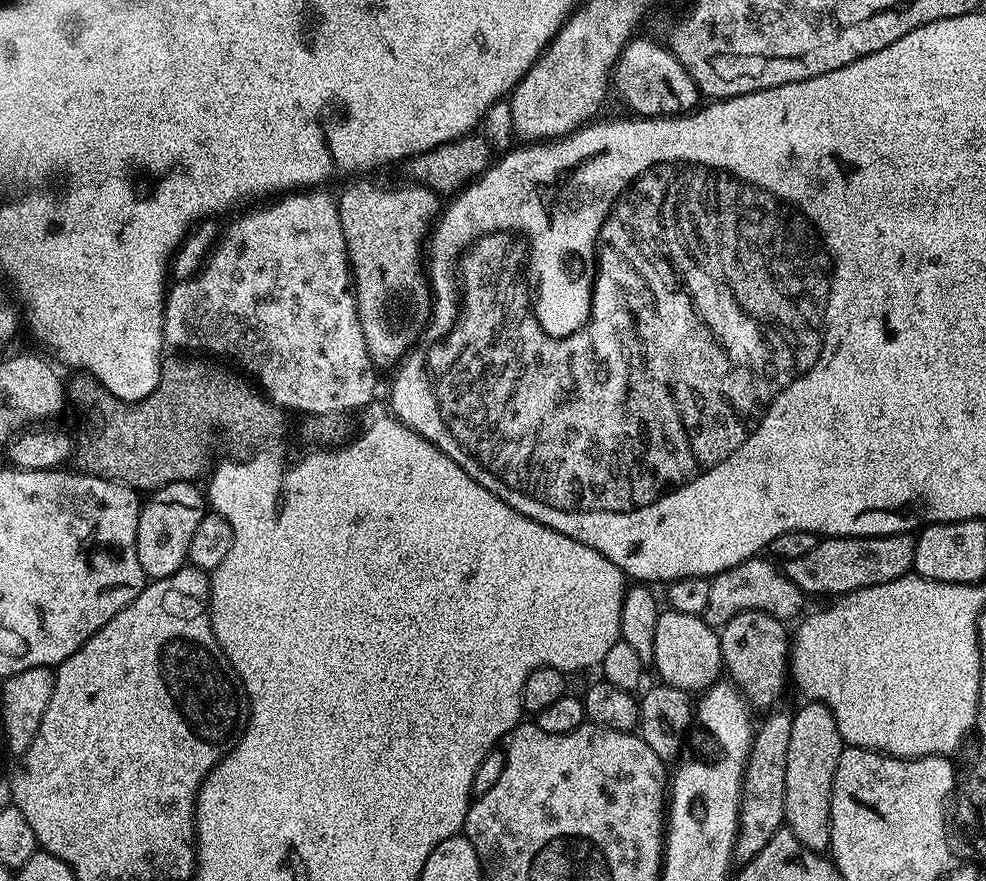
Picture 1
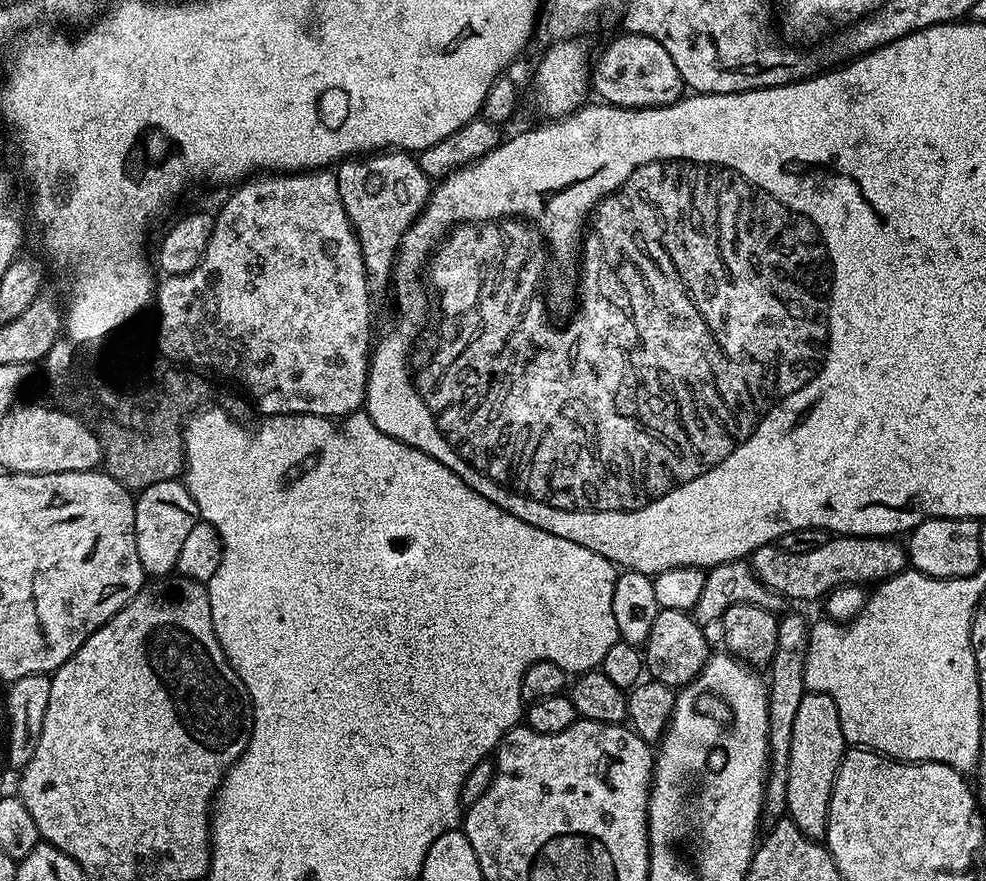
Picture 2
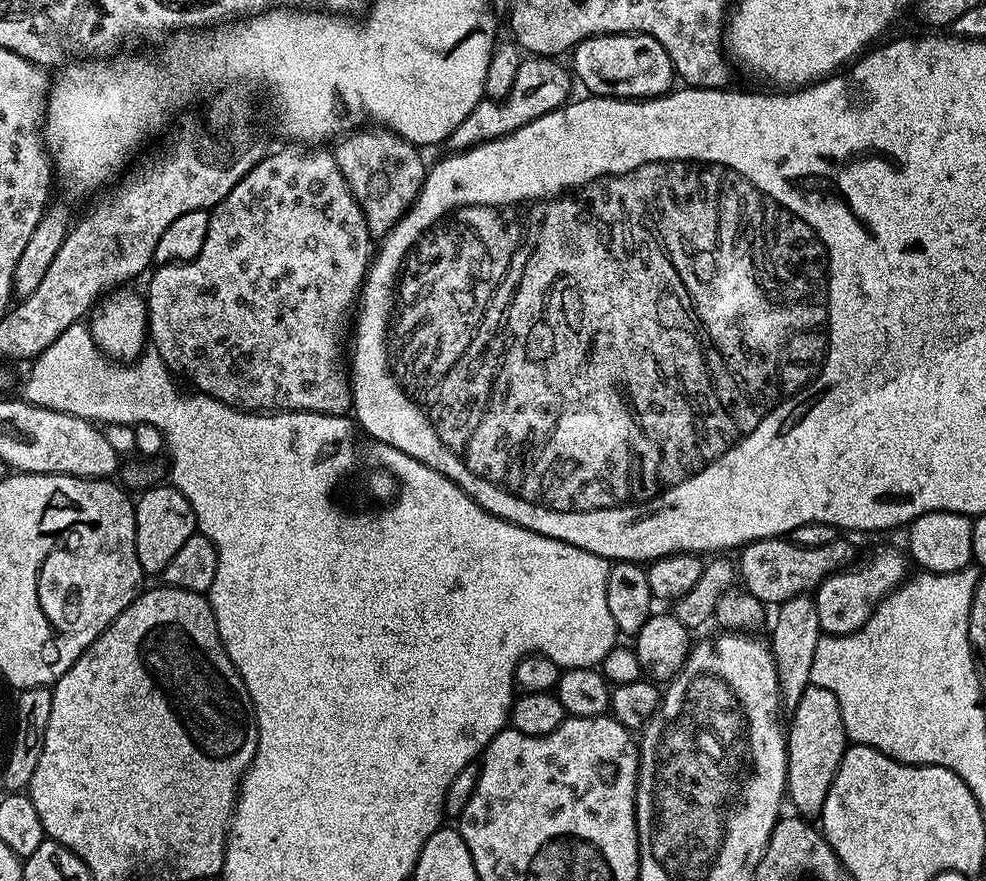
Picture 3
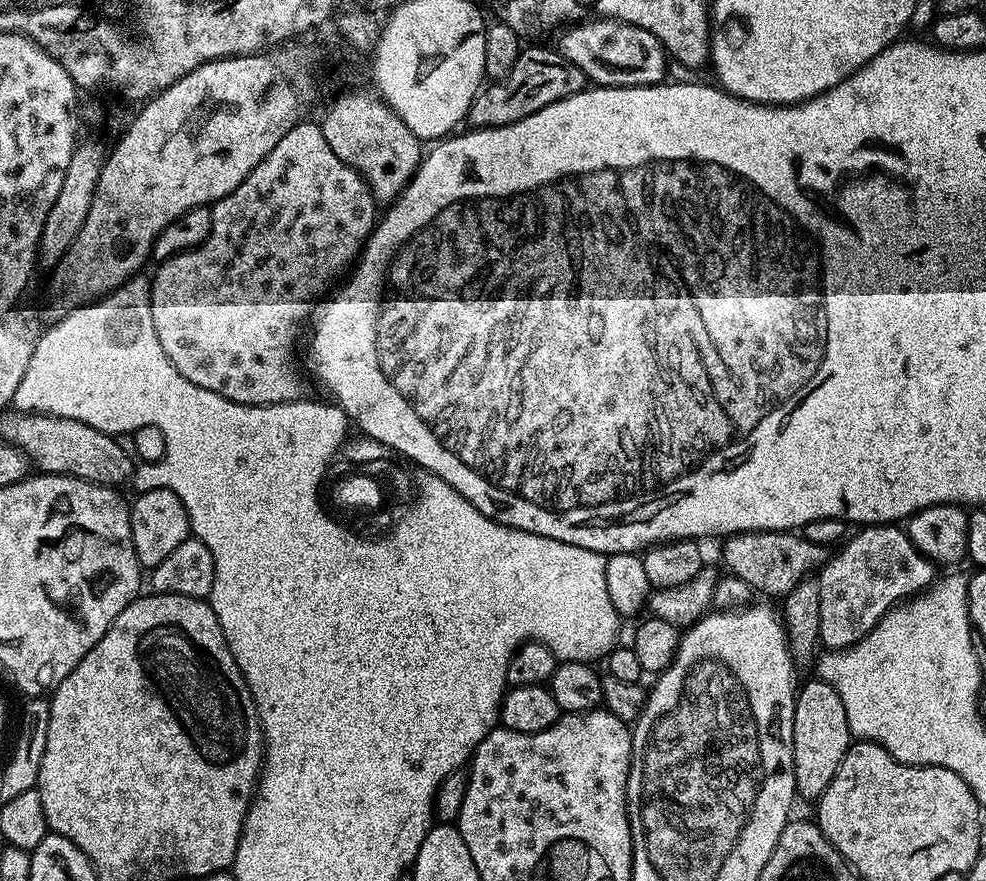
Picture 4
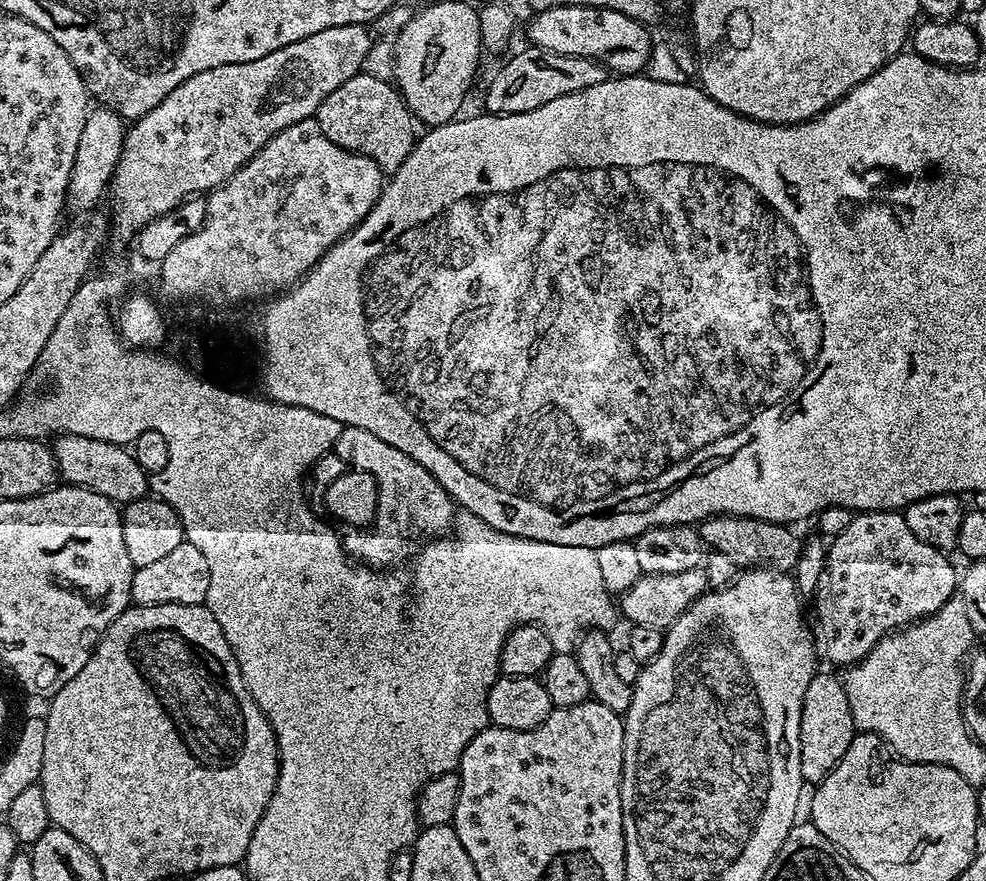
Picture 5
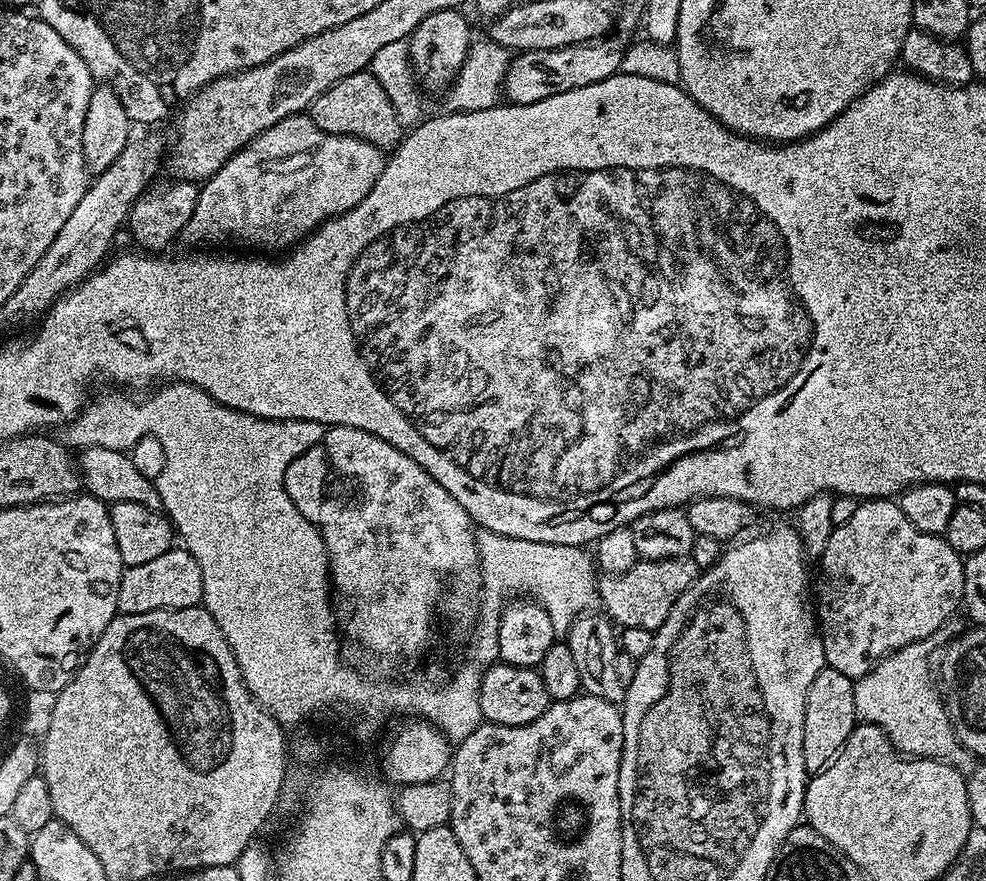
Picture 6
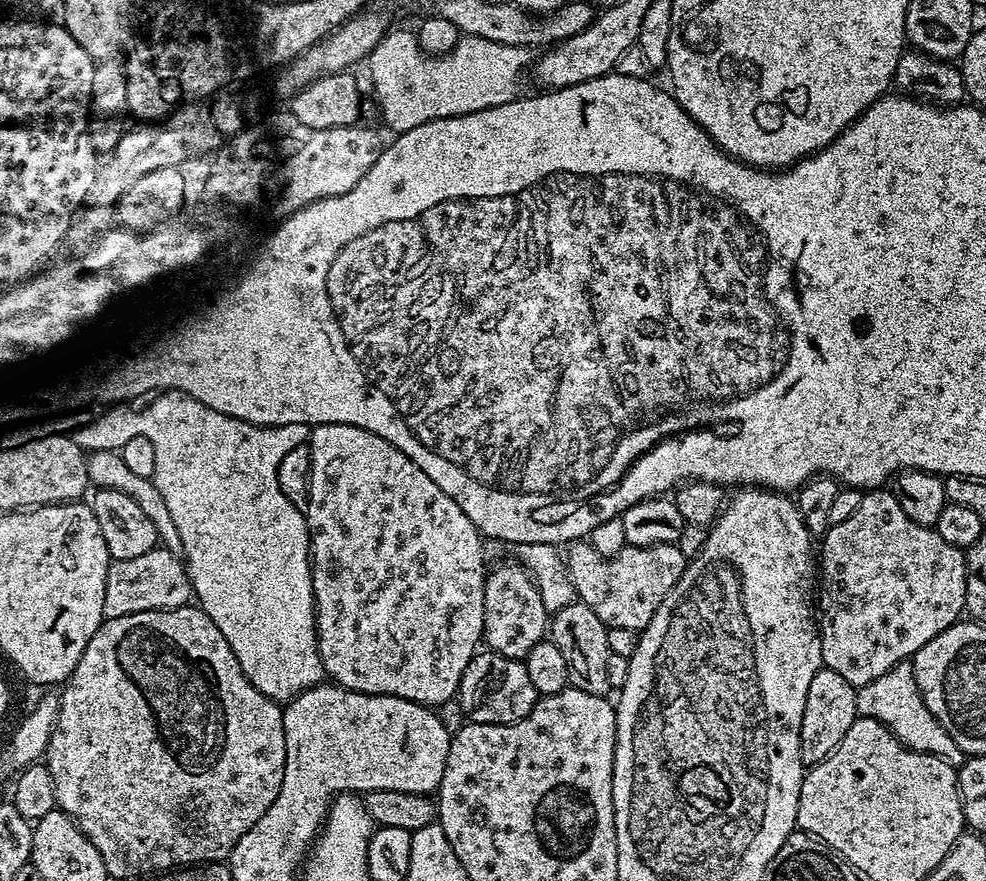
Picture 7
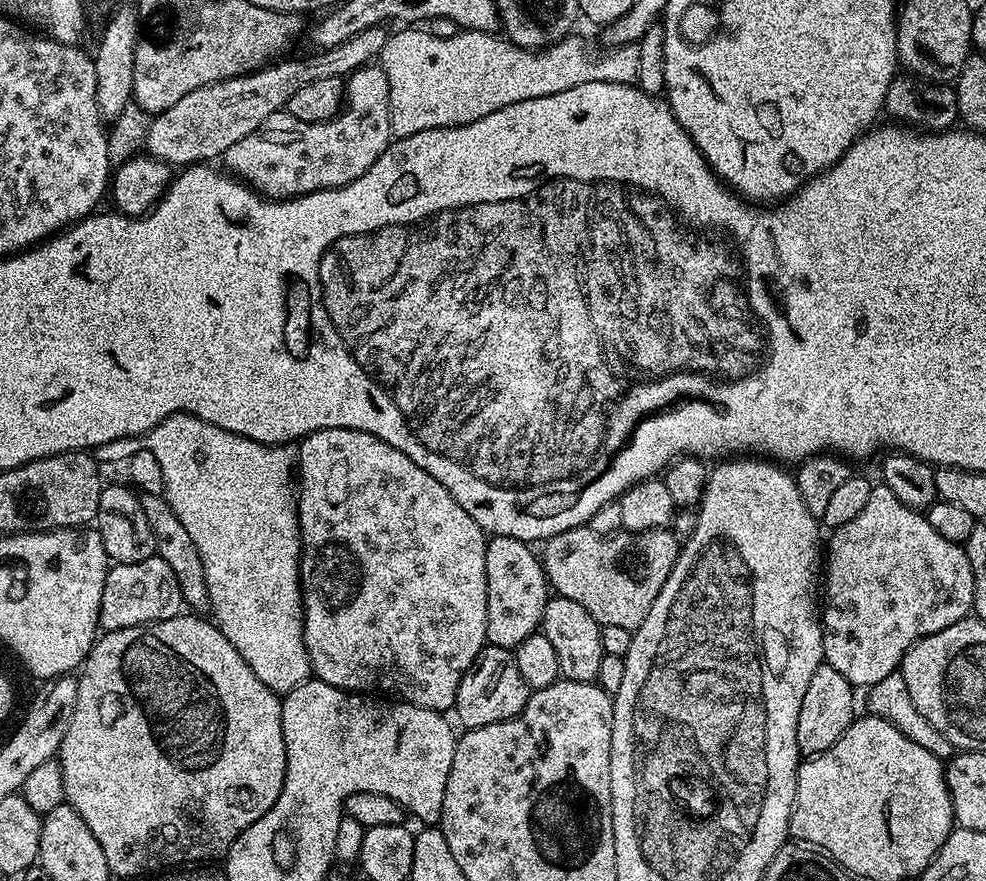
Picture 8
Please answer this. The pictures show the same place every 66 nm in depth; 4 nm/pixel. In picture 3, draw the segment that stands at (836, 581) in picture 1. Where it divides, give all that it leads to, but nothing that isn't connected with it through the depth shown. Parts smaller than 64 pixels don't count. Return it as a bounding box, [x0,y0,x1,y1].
[738,536,854,606]

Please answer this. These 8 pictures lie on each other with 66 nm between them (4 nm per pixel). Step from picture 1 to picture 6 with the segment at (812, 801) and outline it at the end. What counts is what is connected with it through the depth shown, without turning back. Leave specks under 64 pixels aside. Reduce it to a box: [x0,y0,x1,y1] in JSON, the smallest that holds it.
[802,666,857,774]

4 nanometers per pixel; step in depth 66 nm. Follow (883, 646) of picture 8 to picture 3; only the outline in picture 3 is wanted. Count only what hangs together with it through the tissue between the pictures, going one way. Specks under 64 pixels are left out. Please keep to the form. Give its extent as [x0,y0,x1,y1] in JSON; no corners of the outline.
[814,544,910,636]

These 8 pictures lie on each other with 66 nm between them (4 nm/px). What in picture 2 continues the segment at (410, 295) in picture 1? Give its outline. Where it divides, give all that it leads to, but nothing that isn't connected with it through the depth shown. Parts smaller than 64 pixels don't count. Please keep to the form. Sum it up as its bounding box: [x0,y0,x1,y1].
[334,150,433,293]

